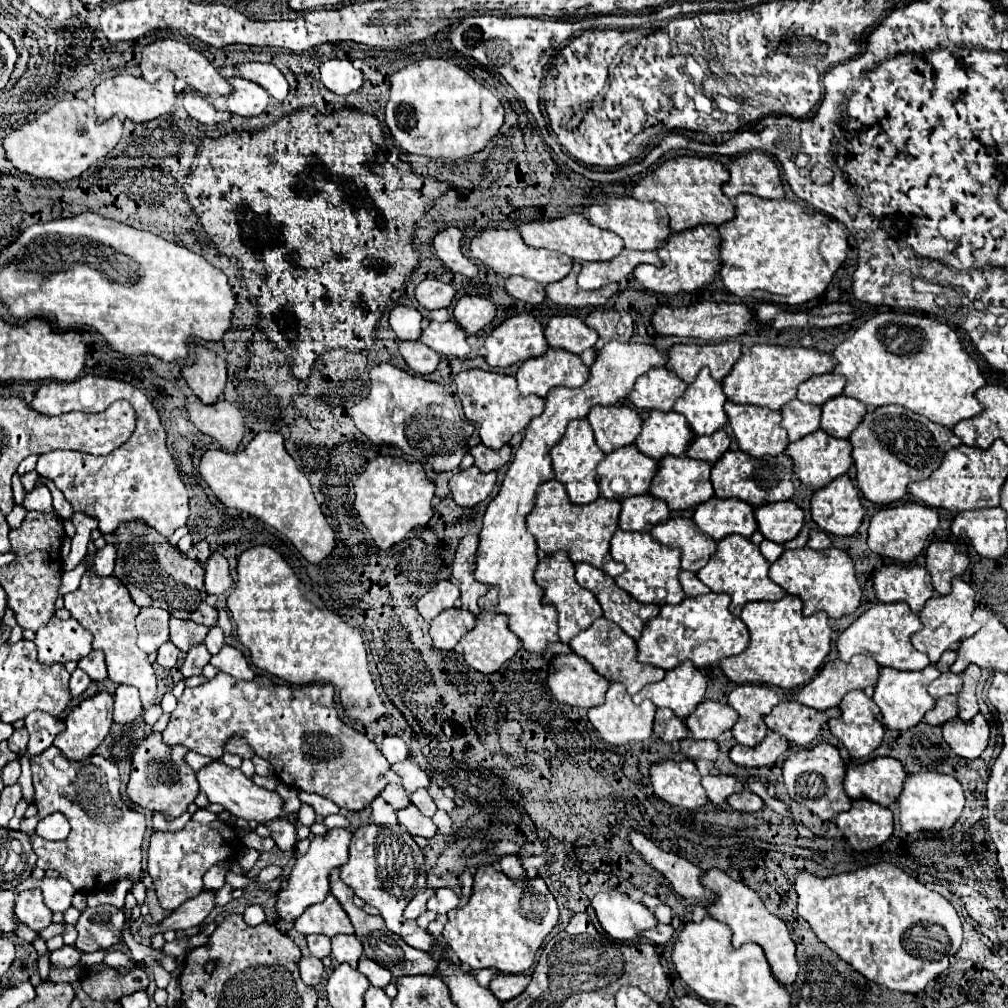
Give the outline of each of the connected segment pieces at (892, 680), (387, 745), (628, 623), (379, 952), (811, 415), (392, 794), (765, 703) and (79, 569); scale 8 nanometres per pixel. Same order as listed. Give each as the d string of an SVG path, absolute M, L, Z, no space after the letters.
M888 666L880 668L880 676L876 682L876 690L874 690L874 702L880 708L878 720L882 722L882 726L890 728L890 730L906 730L916 726L922 716L934 708L936 700L932 696L928 696L926 688L932 680L936 680L940 676L940 670L936 666L928 666L924 670L912 670L912 672L902 672L902 670L894 670Z
M388 736L388 738L384 738L382 744L378 746L378 750L386 756L386 760L388 760L390 764L402 762L402 760L406 760L406 758L410 756L410 750L408 750L406 742L404 742L402 738L398 738L398 736Z
M576 564L576 582L594 592L604 610L604 618L616 622L634 640L642 636L644 626L660 612L656 604L634 600L628 592L616 586L614 578L590 564Z
M338 868L332 870L332 874L330 874L330 892L338 898L338 902L342 904L342 908L350 916L350 922L352 922L352 926L356 930L354 934L356 934L356 938L364 946L364 954L370 956L374 962L382 964L384 968L388 968L394 976L408 976L408 974L410 976L412 974L428 974L428 976L432 976L434 974L434 968L438 968L438 960L442 960L440 946L434 948L434 952L422 952L418 948L410 948L410 944L406 944L402 938L398 938L398 934L394 934L394 932L388 934L388 930L384 926L384 920L380 916L370 916L362 908L354 906L354 900L352 900L354 892L340 880L338 874L340 874Z
M794 398L780 410L780 414L780 426L788 432L790 442L796 442L820 428L820 408L814 404L804 404Z
M388 784L380 796L382 796L394 810L402 810L402 808L406 808L406 806L412 804L410 798L408 798L408 794L406 794L406 790L404 790L400 784Z
M756 684L736 686L728 696L728 704L738 712L738 722L732 726L732 736L736 738L736 742L744 746L760 744L760 740L768 732L762 718L778 702L780 700L776 690L768 686L756 686Z
M83 559L82 562L74 570L64 571L65 573L62 573L62 582L60 585L59 594L66 594L69 591L74 591L77 589L80 585L80 581L85 570L86 569Z

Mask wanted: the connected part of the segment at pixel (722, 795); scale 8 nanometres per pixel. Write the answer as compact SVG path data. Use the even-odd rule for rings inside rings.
M706 774L702 778L702 786L704 786L708 798L718 806L724 804L730 794L736 792L736 784L738 784L738 780L734 776L724 776L724 774L718 774L718 776Z

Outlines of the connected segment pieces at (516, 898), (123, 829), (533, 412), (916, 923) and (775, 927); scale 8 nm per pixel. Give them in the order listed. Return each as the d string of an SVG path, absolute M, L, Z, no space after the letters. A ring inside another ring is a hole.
M488 864L476 870L474 888L468 904L462 910L454 908L448 912L448 924L444 926L442 936L444 936L444 942L450 946L450 950L454 952L454 956L458 956L458 960L462 964L468 964L472 970L494 968L502 974L522 974L530 970L538 948L542 946L544 938L552 932L556 924L558 924L558 906L540 876L536 878L526 876L520 880L512 880L504 872Z
M50 746L46 752L32 756L30 766L38 816L24 818L20 830L32 838L32 848L38 856L36 866L44 870L58 870L60 876L82 894L90 892L90 888L106 888L128 876L132 884L138 884L142 878L140 848L146 832L146 816L132 810L120 798L118 768L98 754L80 762L69 761L56 746ZM52 812L62 812L68 816L72 830L66 840L52 842L36 836L36 824Z
M480 368L464 370L456 374L456 386L458 386L458 398L462 400L466 420L478 426L478 434L482 444L496 450L510 442L510 438L516 432L522 432L528 422L538 416L544 408L544 400L540 396L534 398L522 398L522 394L516 388L516 378L500 372L488 372Z
M888 862L828 878L800 872L796 874L796 892L798 914L810 924L814 934L854 970L888 990L910 994L924 990L930 980L948 968L948 956L954 956L962 942L962 922L956 908L942 894L928 890L924 884Z
M708 870L702 874L702 886L710 888L714 892L714 900L710 904L706 904L708 916L714 920L724 922L726 926L730 926L732 930L732 946L742 946L746 942L756 942L764 948L766 958L770 962L770 968L774 972L774 976L790 986L792 982L796 982L796 974L798 974L798 966L796 966L796 944L790 938L788 926L784 920L780 920L778 916L770 914L768 908L762 904L762 898L748 888L742 882L732 880L726 872L722 870Z

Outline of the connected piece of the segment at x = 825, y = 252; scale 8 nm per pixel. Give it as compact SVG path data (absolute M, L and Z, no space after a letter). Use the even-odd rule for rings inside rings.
M752 194L736 198L736 216L718 226L722 236L720 244L720 276L726 288L738 298L752 298L758 302L774 304L804 304L820 296L832 282L834 272L846 260L848 240L846 230L836 220L808 208L798 200L766 200Z

